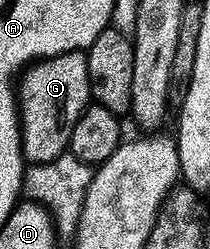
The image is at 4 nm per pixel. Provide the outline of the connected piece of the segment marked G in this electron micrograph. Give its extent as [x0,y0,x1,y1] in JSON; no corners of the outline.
[16,52,92,165]

